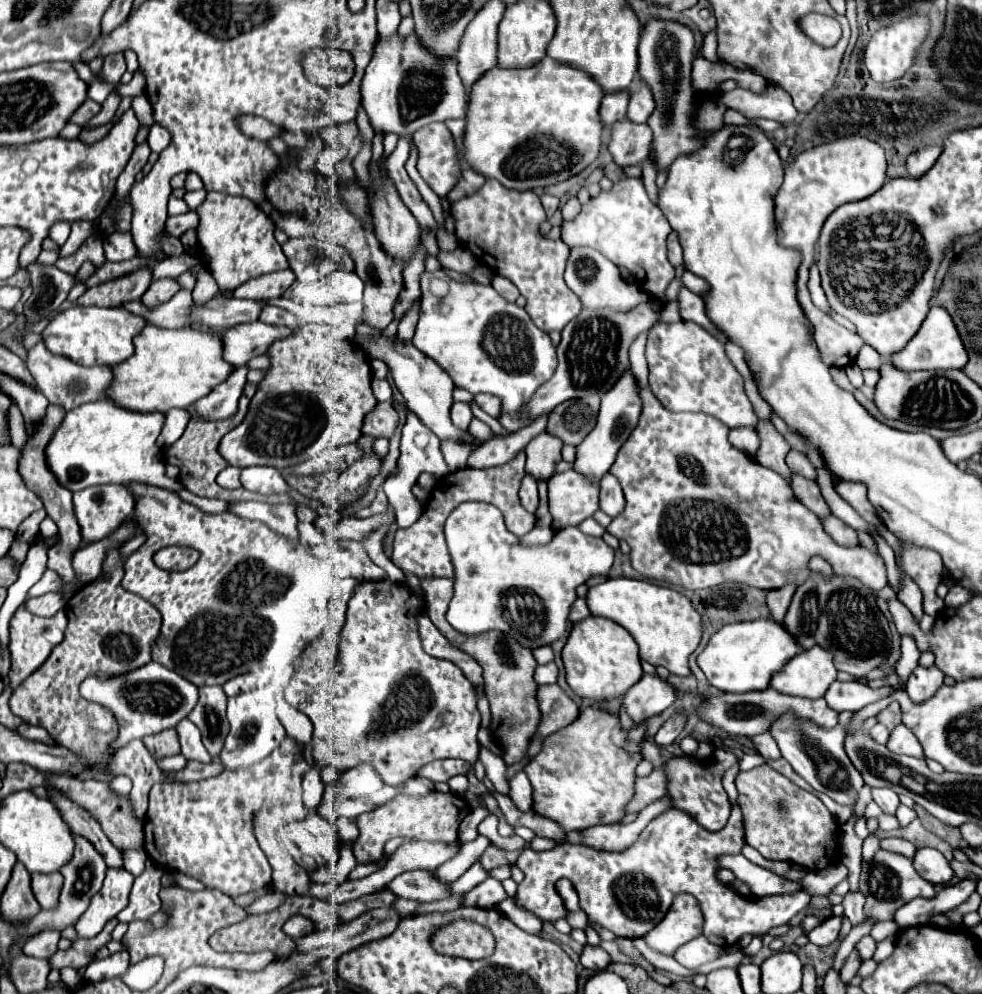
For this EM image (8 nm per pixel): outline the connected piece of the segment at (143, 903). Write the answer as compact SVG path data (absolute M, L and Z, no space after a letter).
M151 859L147 861L147 869L135 879L129 905L117 915L121 923L131 923L135 919L149 919L153 913L161 909L161 899L159 899L159 889L161 889L161 877L163 869L155 865Z

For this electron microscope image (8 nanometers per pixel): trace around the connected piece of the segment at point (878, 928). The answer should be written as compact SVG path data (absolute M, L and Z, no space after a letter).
M885 921L885 922L877 922L870 932L870 935L876 942L880 942L886 939L889 936L892 936L897 932L899 926L896 924L895 930L895 921Z

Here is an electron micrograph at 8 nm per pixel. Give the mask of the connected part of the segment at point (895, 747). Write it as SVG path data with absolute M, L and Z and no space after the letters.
M897 725L887 741L887 749L891 749L891 753L901 753L901 755L913 755L913 757L923 757L923 749L917 741L917 737L905 727L905 725Z

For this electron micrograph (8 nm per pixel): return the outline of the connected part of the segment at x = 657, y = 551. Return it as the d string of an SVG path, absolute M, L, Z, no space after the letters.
M643 387L641 393L643 413L639 425L623 443L609 469L609 473L619 479L627 505L623 515L615 517L607 527L611 535L629 543L631 563L639 573L663 585L685 589L707 589L725 581L741 581L759 589L779 589L789 581L801 585L809 577L809 559L821 555L837 575L857 577L871 591L887 585L887 569L879 553L863 545L837 545L823 531L819 517L795 499L789 483L781 475L751 461L727 441L729 429L719 419L703 413L667 411L649 387Z

